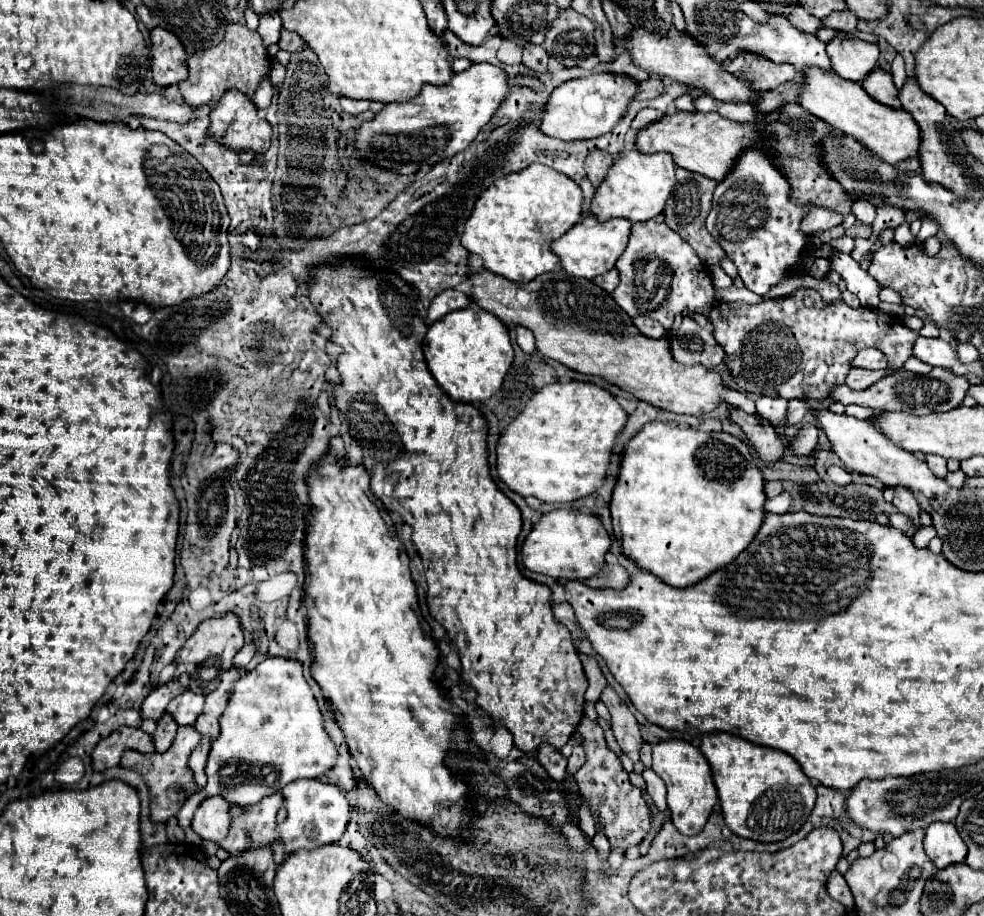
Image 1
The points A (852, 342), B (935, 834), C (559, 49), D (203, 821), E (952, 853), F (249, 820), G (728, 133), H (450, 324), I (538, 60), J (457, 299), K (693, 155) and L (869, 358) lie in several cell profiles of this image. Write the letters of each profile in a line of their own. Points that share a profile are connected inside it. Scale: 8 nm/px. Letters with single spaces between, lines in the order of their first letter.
A
B E
C
D
F
G K
H
I
J
L

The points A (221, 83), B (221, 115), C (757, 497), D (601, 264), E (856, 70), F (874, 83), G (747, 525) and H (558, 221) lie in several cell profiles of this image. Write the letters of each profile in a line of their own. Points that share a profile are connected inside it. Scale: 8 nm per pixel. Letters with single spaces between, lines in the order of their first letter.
A
B
C G
D
E
F
H

